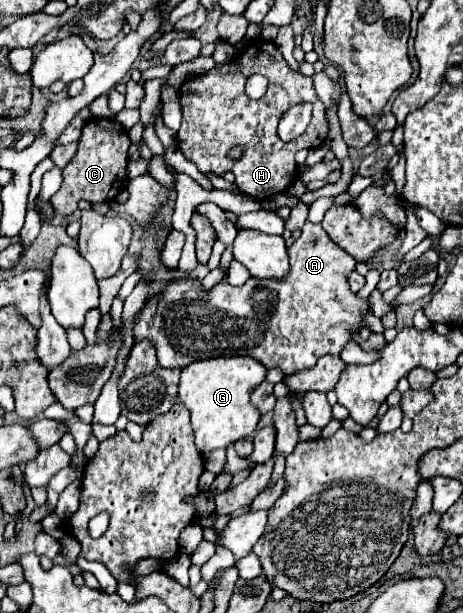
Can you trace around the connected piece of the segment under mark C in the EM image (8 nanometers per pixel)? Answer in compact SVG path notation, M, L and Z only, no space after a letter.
M91 118L79 138L79 148L75 158L63 168L63 184L59 192L53 194L51 204L59 214L71 214L77 210L79 200L87 200L91 204L97 202L111 202L115 196L125 190L129 178L127 178L127 150L131 146L131 140L127 136L127 130L117 120L99 120Z

